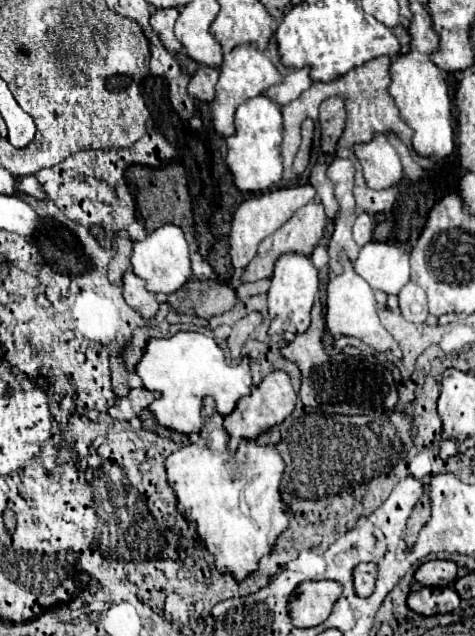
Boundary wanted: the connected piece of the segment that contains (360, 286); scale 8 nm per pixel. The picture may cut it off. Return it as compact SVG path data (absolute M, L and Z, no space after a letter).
M340 252L338 260L332 262L329 272L328 300L326 300L326 328L334 338L338 336L354 336L364 344L372 346L376 352L392 352L396 358L402 356L392 334L380 324L376 314L374 290L368 286L364 278L354 272L354 262L350 262L346 252Z

